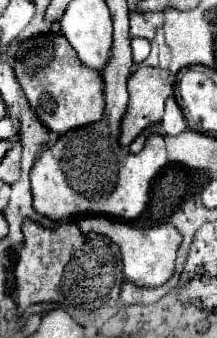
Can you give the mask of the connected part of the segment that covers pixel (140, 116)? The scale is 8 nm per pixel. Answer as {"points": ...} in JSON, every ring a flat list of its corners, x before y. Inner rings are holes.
{"points":[[141,65,137,71,131,73,131,77,127,81,127,89,129,89,127,119,123,119,123,135,119,139,119,143,123,147,129,147,129,143,133,143,135,137,143,129,147,129,149,125,161,123,163,109,165,109,165,101,173,95,173,77,165,69,159,69,159,67,143,67]]}

